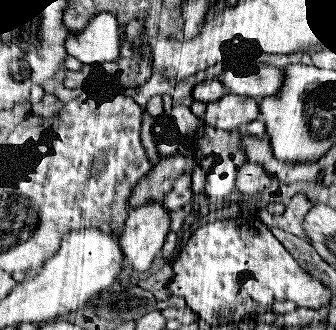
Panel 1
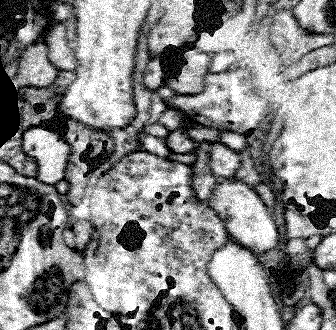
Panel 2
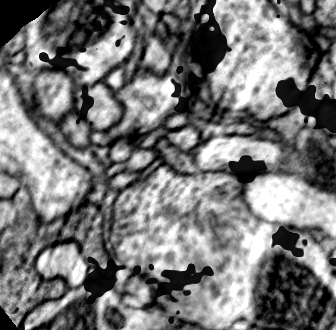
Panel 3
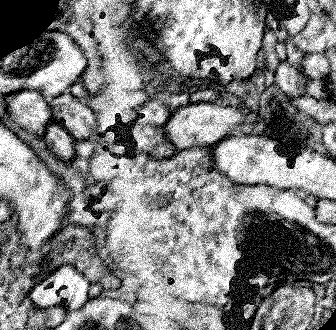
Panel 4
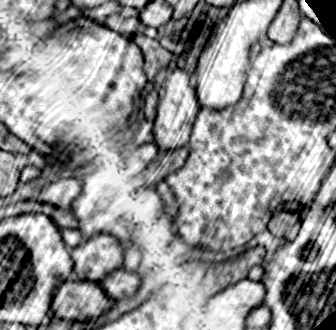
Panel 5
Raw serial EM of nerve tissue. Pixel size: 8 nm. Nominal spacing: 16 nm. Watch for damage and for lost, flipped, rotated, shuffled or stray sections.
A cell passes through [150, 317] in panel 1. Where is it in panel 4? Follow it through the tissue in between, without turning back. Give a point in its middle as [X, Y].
[292, 81]

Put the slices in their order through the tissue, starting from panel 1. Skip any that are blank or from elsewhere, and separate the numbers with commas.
1, 4, 5, 3, 2

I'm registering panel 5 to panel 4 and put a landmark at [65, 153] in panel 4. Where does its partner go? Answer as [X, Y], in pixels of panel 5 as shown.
[135, 281]

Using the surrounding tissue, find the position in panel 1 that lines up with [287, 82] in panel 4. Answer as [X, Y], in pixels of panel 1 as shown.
[151, 321]

